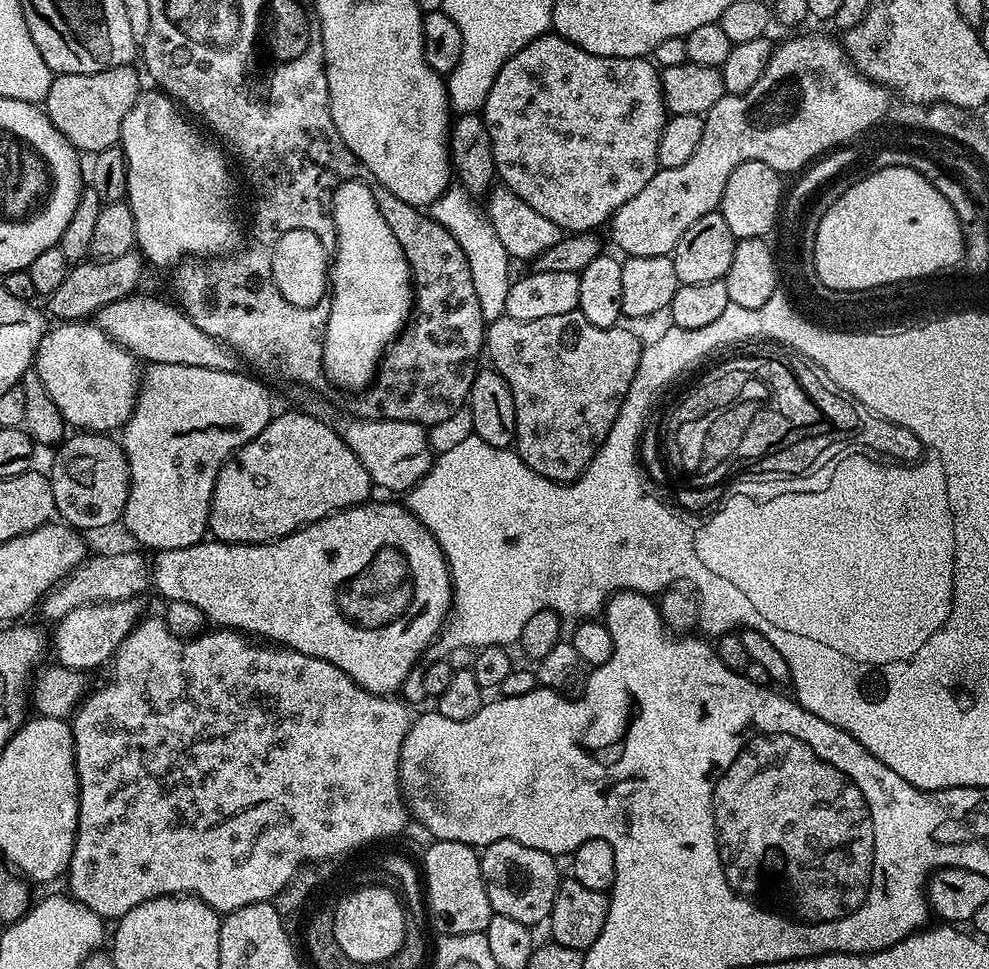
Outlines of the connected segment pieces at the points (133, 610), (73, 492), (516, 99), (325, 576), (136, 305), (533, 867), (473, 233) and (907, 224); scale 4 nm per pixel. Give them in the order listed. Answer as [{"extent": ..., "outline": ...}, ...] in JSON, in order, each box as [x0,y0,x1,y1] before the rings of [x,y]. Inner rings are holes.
[{"extent":[55,600,140,673],"outline":[[[140,600],[102,601],[97,604],[78,606],[66,614],[63,620],[55,625],[56,656],[59,667],[70,668],[73,672],[87,673],[88,668],[96,668],[99,664],[107,665],[116,655],[117,646],[132,633],[132,629],[140,623]]]},{"extent":[50,431,130,530],"outline":[[[86,431],[72,435],[55,449],[50,479],[56,516],[68,527],[77,530],[108,528],[124,515],[130,486],[128,459],[111,435]]]},{"extent":[482,34,669,234],"outline":[[[555,34],[540,36],[522,50],[518,50],[518,54],[514,54],[505,62],[502,70],[498,70],[498,78],[494,78],[494,86],[490,86],[490,94],[482,109],[482,117],[492,139],[496,176],[500,180],[504,179],[501,180],[503,187],[518,194],[518,198],[522,198],[522,202],[526,202],[530,210],[538,210],[542,218],[550,218],[554,226],[558,226],[568,234],[590,232],[599,229],[599,224],[607,225],[612,215],[622,206],[626,206],[626,202],[630,202],[630,198],[634,198],[634,194],[638,194],[638,190],[642,190],[642,186],[646,186],[650,178],[654,178],[654,174],[660,168],[658,138],[662,138],[664,123],[668,121],[669,115],[668,109],[664,106],[660,72],[651,59],[643,56],[618,58],[617,56],[590,54],[578,45]]]},{"extent":[151,502,452,696],"outline":[[[365,502],[363,504],[356,504],[353,508],[343,508],[341,512],[330,514],[326,518],[316,520],[312,524],[308,524],[305,528],[299,528],[296,532],[291,532],[288,536],[283,536],[281,540],[272,540],[268,544],[221,544],[219,542],[201,542],[190,546],[189,548],[179,548],[178,550],[166,550],[165,552],[157,551],[155,558],[151,561],[151,583],[154,588],[157,588],[162,595],[168,600],[177,600],[180,604],[189,604],[192,608],[197,608],[202,615],[208,620],[213,620],[213,625],[219,626],[224,630],[239,630],[244,634],[251,634],[256,638],[264,638],[260,636],[269,636],[269,641],[275,642],[277,645],[285,648],[291,648],[293,652],[301,652],[307,656],[314,658],[322,658],[326,662],[330,662],[334,666],[338,666],[338,670],[342,670],[345,674],[353,680],[358,686],[362,686],[367,692],[373,692],[379,696],[391,696],[399,693],[399,688],[403,686],[404,679],[412,672],[412,667],[416,664],[416,659],[427,650],[428,647],[433,647],[434,641],[439,637],[442,629],[445,627],[446,621],[450,616],[450,609],[452,607],[452,575],[448,572],[448,563],[444,557],[444,552],[438,546],[438,542],[434,538],[434,534],[424,525],[417,516],[410,511],[403,503],[400,504],[372,504],[373,502]]]},{"extent":[94,294,242,372],"outline":[[[133,294],[110,306],[102,306],[94,317],[94,323],[116,344],[148,364],[177,364],[178,366],[202,366],[206,370],[234,372],[242,361],[233,348],[218,338],[198,330],[189,316],[185,316],[174,304],[155,300],[152,296]]]},{"extent":[480,840,562,926],"outline":[[[499,840],[487,845],[480,852],[480,865],[493,913],[529,926],[543,925],[552,913],[562,879],[556,860],[553,853],[534,850],[534,846],[522,846],[522,842],[513,840]]]},{"extent":[430,186,510,321],"outline":[[[449,186],[433,204],[430,205],[430,215],[438,221],[450,234],[466,254],[466,262],[470,262],[470,278],[474,278],[474,290],[478,290],[478,302],[482,306],[485,321],[497,320],[505,315],[506,294],[510,283],[508,264],[510,257],[506,246],[498,242],[498,234],[494,234],[494,226],[487,217],[472,205],[473,197],[467,188]]]},{"extent":[813,168,965,284],"outline":[[[912,168],[878,170],[850,186],[826,211],[813,242],[813,264],[824,284],[876,284],[880,276],[916,276],[918,270],[941,268],[958,258],[965,234],[958,218],[938,190]]]}]

